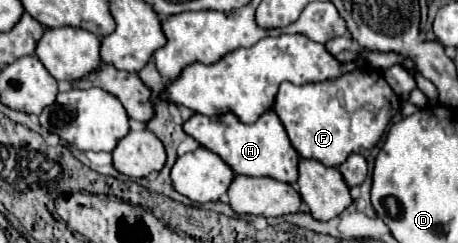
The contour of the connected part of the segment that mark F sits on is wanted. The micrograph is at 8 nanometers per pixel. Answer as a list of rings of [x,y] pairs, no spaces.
[[[353,69],[321,83],[283,83],[273,105],[295,151],[301,157],[321,161],[327,167],[341,165],[351,153],[373,149],[399,109],[399,97],[377,71],[367,69]]]

